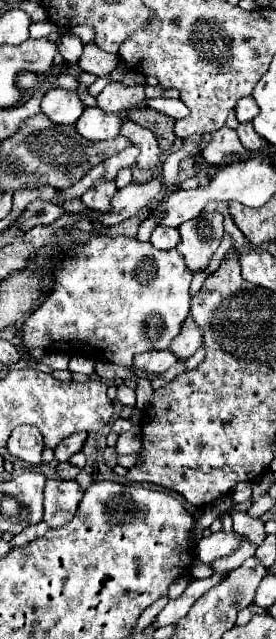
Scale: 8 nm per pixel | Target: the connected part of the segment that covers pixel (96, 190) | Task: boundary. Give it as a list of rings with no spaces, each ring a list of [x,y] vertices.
[[[105,180],[105,182],[99,182],[97,186],[89,188],[81,200],[85,202],[85,206],[89,206],[91,210],[97,210],[101,214],[107,214],[111,210],[111,200],[113,196],[117,194],[117,184],[115,180]]]

